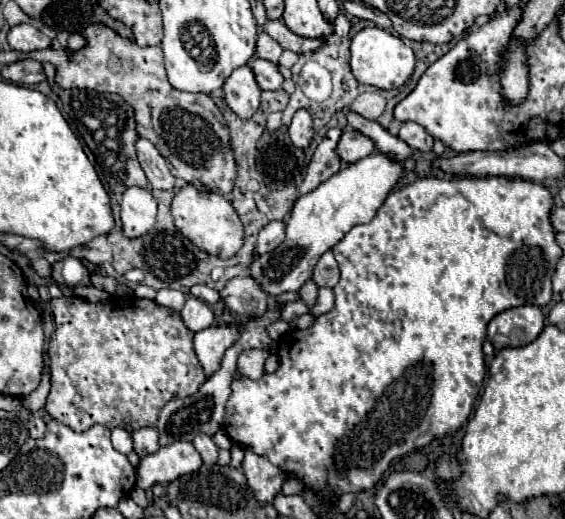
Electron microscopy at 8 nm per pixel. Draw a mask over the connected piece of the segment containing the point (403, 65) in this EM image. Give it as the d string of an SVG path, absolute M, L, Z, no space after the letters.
M369 26L357 32L351 40L351 72L361 84L369 84L381 90L399 88L413 74L413 68L415 68L415 54L411 46L407 46L401 38L393 36L387 30Z

